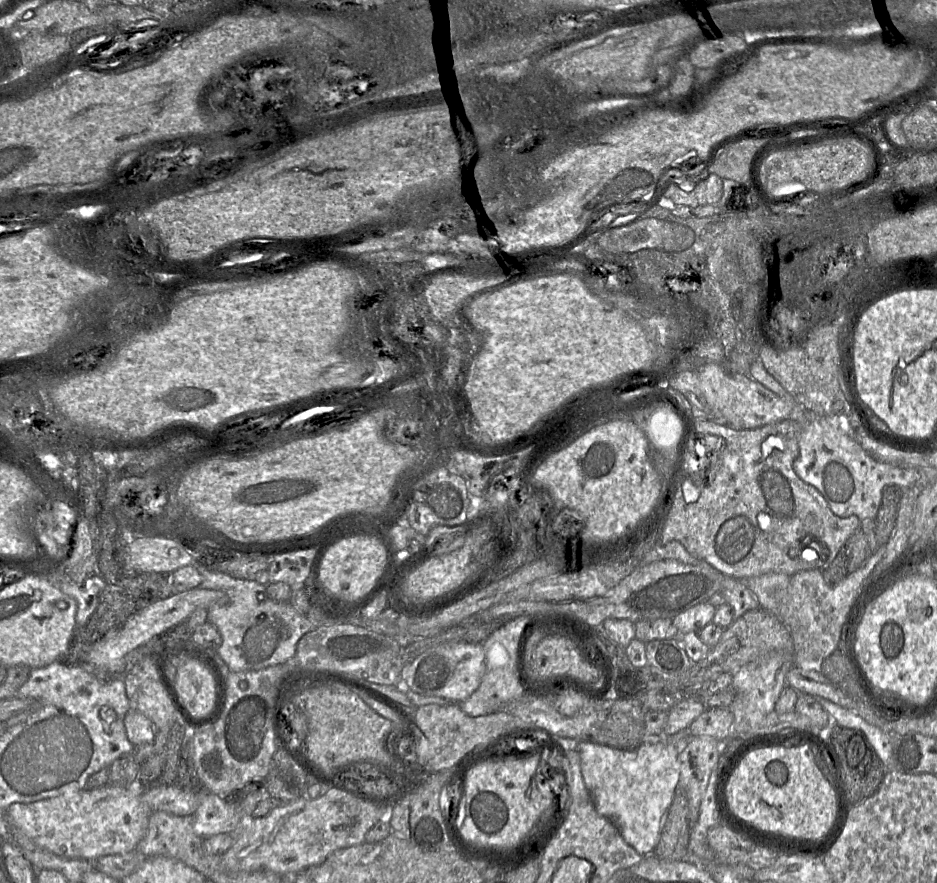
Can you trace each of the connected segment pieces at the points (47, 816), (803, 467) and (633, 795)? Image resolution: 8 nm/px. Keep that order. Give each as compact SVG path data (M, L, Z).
M139 775L137 783L129 787L107 784L96 789L83 789L29 803L14 803L6 811L6 822L26 834L38 846L65 858L94 862L106 855L123 854L135 850L146 835L151 811L142 801Z
M805 409L803 421L797 422L801 424L801 436L799 455L793 463L793 469L804 482L821 493L836 516L856 516L860 521L874 520L886 486L921 488L921 468L893 466L867 454L847 429L846 415L822 416Z
M665 738L644 742L635 749L579 741L577 751L583 781L598 814L610 820L639 854L654 854L660 841L662 818L673 802L680 781L678 750Z

